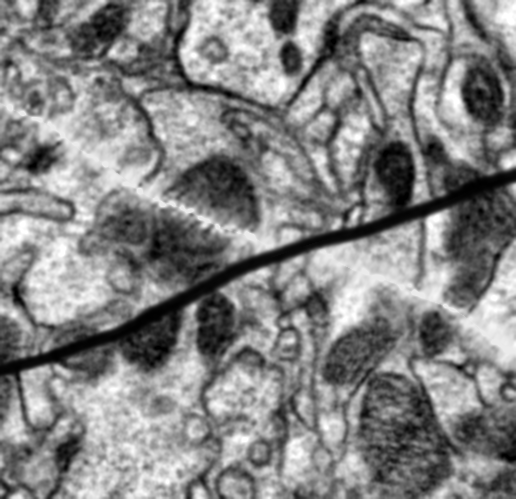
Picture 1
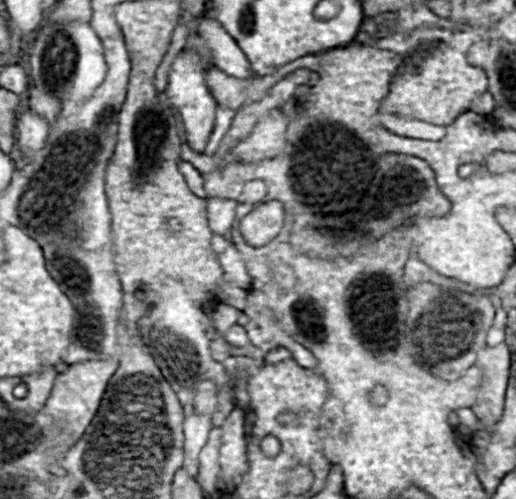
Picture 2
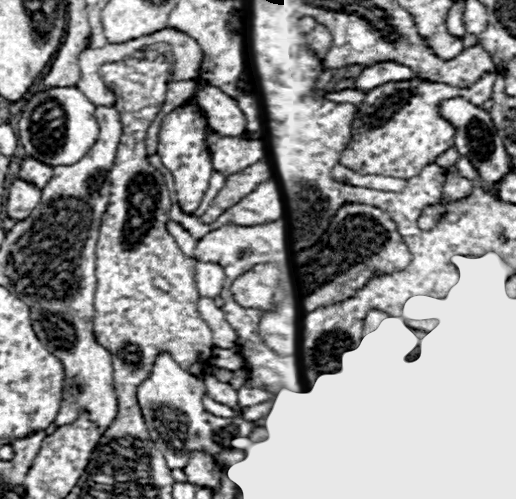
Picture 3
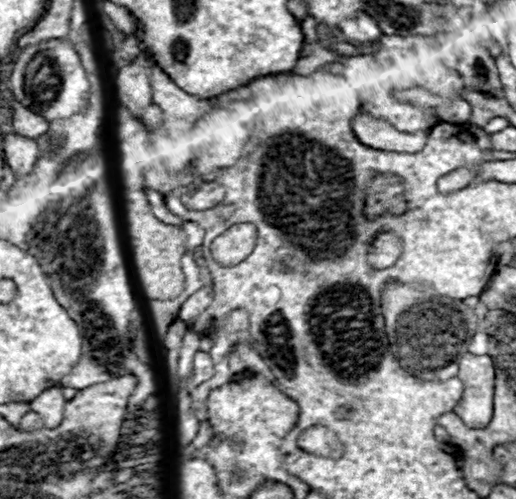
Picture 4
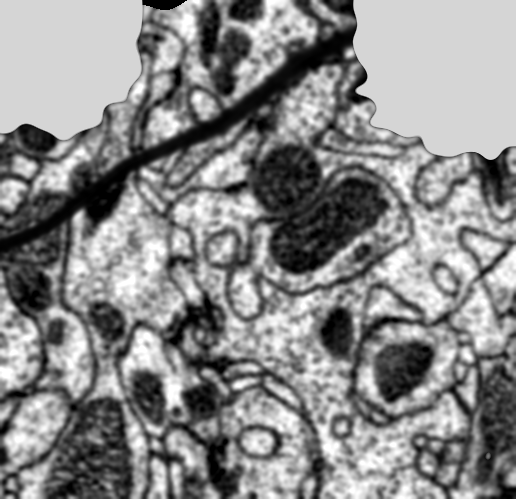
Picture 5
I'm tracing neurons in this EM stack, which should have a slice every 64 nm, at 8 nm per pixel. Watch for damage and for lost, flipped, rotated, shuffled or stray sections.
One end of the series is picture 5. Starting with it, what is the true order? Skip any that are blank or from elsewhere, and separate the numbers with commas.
5, 3, 2, 1, 4

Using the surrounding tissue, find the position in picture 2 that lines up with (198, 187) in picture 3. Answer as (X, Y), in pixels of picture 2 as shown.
(205, 127)

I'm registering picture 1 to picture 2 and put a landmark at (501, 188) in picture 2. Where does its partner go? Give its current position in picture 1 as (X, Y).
(30, 227)

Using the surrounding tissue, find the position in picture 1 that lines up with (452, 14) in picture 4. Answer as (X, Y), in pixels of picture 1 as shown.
(37, 37)

